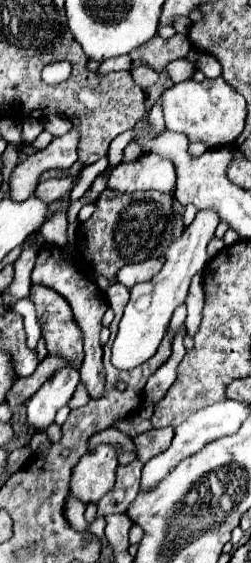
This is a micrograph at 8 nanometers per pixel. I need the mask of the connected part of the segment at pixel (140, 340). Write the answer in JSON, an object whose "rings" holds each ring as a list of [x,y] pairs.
{"rings":[[[214,209],[198,211],[194,223],[184,231],[184,235],[166,249],[166,255],[164,255],[166,263],[160,269],[160,273],[154,275],[150,281],[138,283],[130,289],[130,301],[126,305],[118,335],[112,345],[112,353],[116,353],[114,365],[118,369],[134,369],[134,367],[142,365],[144,361],[148,361],[156,353],[156,349],[166,333],[166,327],[172,319],[174,309],[180,303],[184,303],[184,299],[186,299],[190,279],[196,273],[200,273],[206,267],[206,263],[210,261],[206,255],[206,245],[214,237],[214,229],[218,223],[220,223],[220,219]]]}

